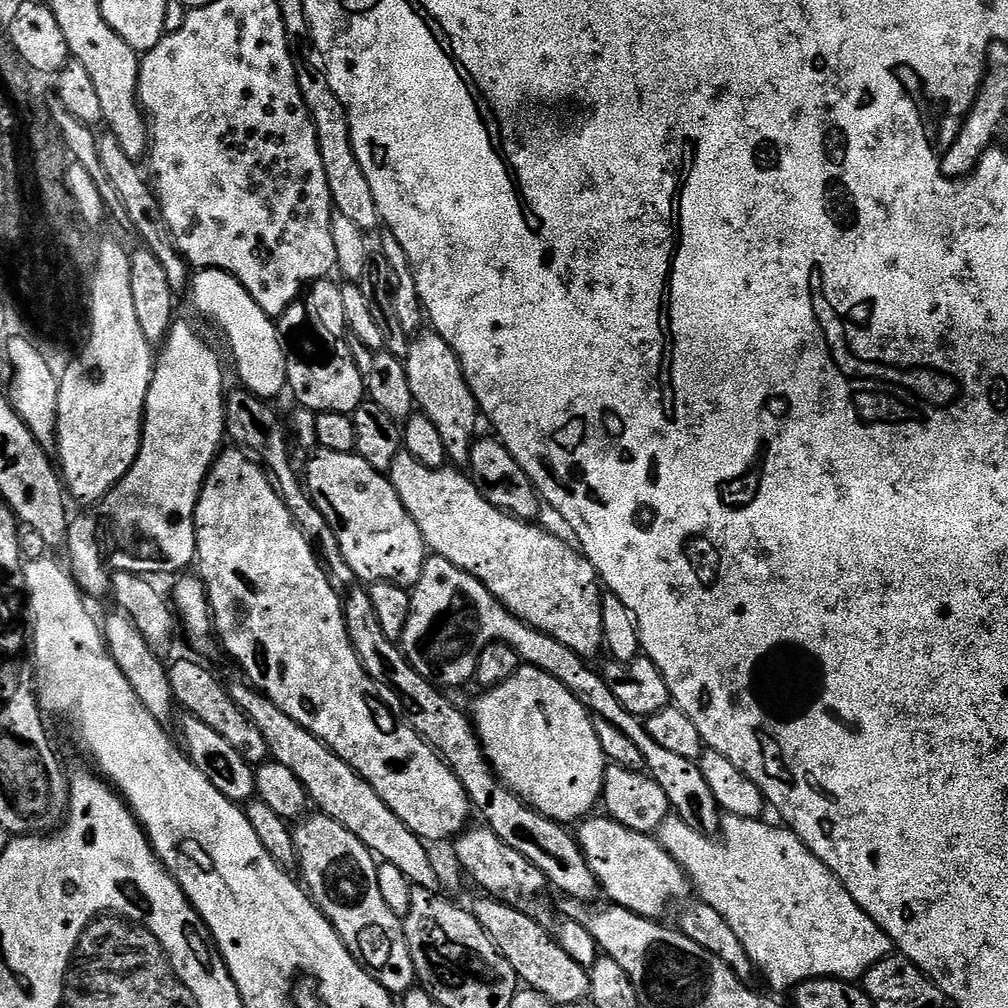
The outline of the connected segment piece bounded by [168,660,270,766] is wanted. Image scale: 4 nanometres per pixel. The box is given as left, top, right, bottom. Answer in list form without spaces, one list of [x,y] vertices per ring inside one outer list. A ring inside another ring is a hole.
[[[176,660],[168,668],[168,677],[175,703],[179,707],[181,704],[187,715],[202,718],[210,730],[222,734],[222,738],[226,738],[226,742],[230,742],[230,746],[234,746],[234,750],[238,750],[238,754],[242,754],[248,764],[259,766],[269,759],[269,748],[261,730],[232,701],[227,687],[223,683],[220,685],[219,678],[210,669],[203,668],[196,660]]]

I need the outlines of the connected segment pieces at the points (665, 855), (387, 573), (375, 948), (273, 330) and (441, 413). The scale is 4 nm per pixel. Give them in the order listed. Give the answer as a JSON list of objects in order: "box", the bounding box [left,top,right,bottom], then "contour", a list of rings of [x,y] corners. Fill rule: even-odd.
[{"box":[578,814,690,920],"contour":[[[607,814],[589,815],[579,821],[578,839],[580,849],[584,852],[586,862],[590,862],[590,870],[594,870],[594,878],[600,883],[601,893],[609,896],[611,903],[618,908],[625,908],[639,916],[645,916],[648,920],[660,920],[668,912],[668,904],[675,900],[684,902],[689,899],[690,881],[685,874],[682,865],[665,850],[655,835],[647,832],[635,832],[626,826],[622,826]]]},{"box":[306,450,426,586],"contour":[[[316,450],[308,460],[308,476],[306,472],[306,488],[321,510],[332,508],[331,515],[340,519],[338,523],[338,539],[342,558],[350,566],[353,577],[357,581],[387,582],[401,586],[414,586],[424,569],[426,545],[414,518],[402,506],[402,498],[394,490],[391,479],[385,473],[374,470],[370,462],[357,456],[355,452],[325,452]]]},{"box":[292,815,418,992],"contour":[[[315,815],[301,819],[292,833],[298,872],[304,875],[303,883],[308,895],[335,926],[352,955],[387,992],[409,992],[418,984],[414,958],[410,958],[403,919],[396,916],[390,906],[386,906],[378,891],[377,857],[345,826],[326,815]]]},{"box":[190,268,288,398],"contour":[[[201,268],[191,277],[190,293],[192,304],[208,320],[224,328],[224,336],[232,347],[232,356],[236,359],[236,372],[245,389],[261,398],[273,398],[285,391],[288,382],[284,346],[280,339],[278,324],[267,316],[254,302],[252,295],[228,272],[220,268]]]},{"box":[403,330,478,466],"contour":[[[424,330],[409,343],[408,355],[403,357],[403,362],[419,411],[428,416],[434,426],[438,426],[438,434],[442,434],[449,461],[456,466],[467,465],[477,435],[478,409],[456,351],[437,332]]]}]

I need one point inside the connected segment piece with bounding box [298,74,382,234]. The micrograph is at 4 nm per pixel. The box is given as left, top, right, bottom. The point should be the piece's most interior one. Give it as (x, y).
(351, 196)

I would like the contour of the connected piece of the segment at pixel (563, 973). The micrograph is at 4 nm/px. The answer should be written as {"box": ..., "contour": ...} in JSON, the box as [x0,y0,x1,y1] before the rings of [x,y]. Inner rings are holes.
{"box":[470,899,589,1006],"contour":[[[483,899],[474,901],[470,905],[470,911],[482,926],[482,930],[490,934],[494,946],[498,946],[506,962],[514,966],[517,977],[527,987],[546,994],[546,998],[550,998],[556,1006],[576,1004],[579,1000],[589,999],[589,969],[578,966],[578,962],[574,962],[574,958],[570,958],[570,954],[562,950],[559,939],[553,933],[552,936],[548,933],[549,929],[545,925],[534,922],[534,918],[530,918],[525,912],[511,908],[501,900]]]}

